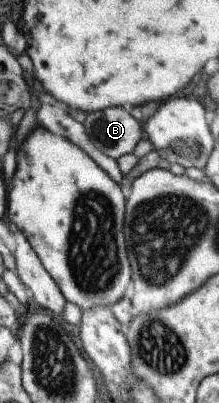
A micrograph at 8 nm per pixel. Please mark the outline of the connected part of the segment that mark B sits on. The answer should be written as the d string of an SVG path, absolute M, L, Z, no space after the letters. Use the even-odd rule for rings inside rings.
M125 108L92 111L86 114L83 126L94 148L113 160L132 153L137 142L144 139L142 124Z

